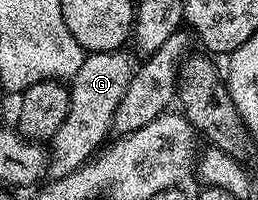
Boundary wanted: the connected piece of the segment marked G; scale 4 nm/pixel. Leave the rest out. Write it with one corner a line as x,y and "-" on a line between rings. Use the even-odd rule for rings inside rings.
125,49
87,53
80,64
80,72
69,79
70,103
64,124
48,142
48,174
51,179
68,176
90,161
98,153
104,139
111,131
116,108
124,100
124,92
132,80
136,62
126,55

